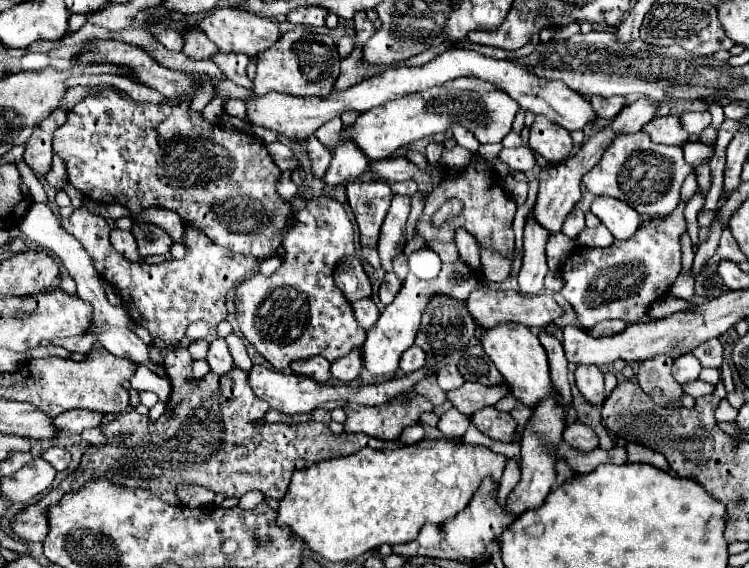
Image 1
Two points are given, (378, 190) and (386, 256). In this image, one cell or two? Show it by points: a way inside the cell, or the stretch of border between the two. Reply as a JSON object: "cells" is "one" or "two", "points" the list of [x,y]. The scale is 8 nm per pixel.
{"cells":"two","points":[[379,255],[377,253],[377,243],[380,230],[395,195]]}

